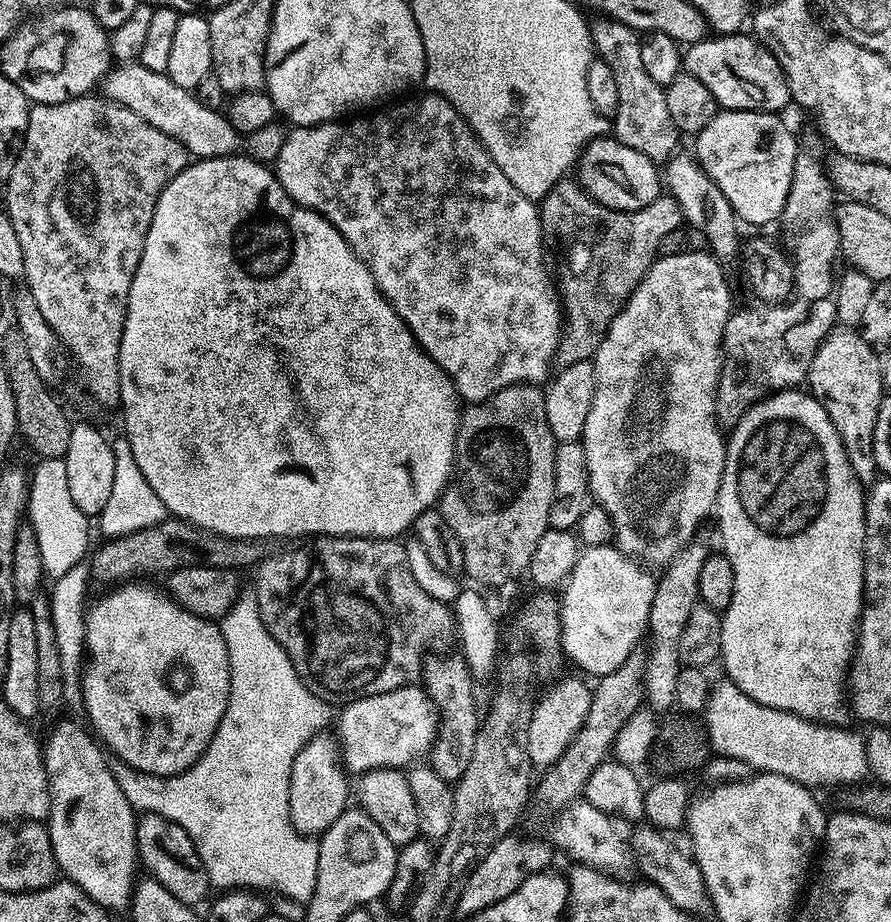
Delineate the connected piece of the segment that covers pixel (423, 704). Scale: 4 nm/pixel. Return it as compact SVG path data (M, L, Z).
M409 686L399 688L393 692L378 696L363 696L353 699L353 704L344 708L340 716L340 732L338 743L342 749L342 760L347 771L367 774L377 770L404 770L411 760L419 756L427 757L430 749L438 739L438 708L435 703L428 701L428 696L423 692L423 687Z

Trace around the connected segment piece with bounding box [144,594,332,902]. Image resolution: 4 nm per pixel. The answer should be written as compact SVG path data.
M244 594L228 613L218 620L220 625L220 633L226 642L226 650L228 651L228 669L230 670L230 694L228 695L228 705L226 706L226 714L222 718L222 722L218 726L218 730L214 734L214 738L210 742L210 746L198 758L198 762L187 772L180 773L179 776L173 776L165 779L161 788L152 788L144 796L144 804L149 808L149 813L163 817L166 821L171 821L185 831L189 839L192 840L193 847L200 859L200 864L206 870L209 885L216 890L264 890L260 888L273 888L276 892L285 892L292 900L300 900L307 902L314 894L316 889L316 875L318 874L318 858L320 857L320 845L315 839L307 836L301 836L299 832L294 830L292 819L287 814L288 807L288 779L292 773L292 763L294 758L302 750L302 746L306 746L312 740L312 737L323 733L324 728L331 718L332 712L328 709L329 701L321 698L319 695L313 694L296 673L292 666L292 659L286 654L286 650L282 650L281 646L272 635L266 630L266 626L260 617L258 610L258 602L255 595Z

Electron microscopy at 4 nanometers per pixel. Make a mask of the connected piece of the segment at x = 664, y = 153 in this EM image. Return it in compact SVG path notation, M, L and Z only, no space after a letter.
M600 16L600 19L591 21L589 25L593 51L604 60L608 60L608 66L614 78L616 90L616 112L612 115L612 134L623 145L630 146L634 151L642 152L649 156L654 162L662 162L671 155L673 151L675 129L672 127L672 120L666 108L664 92L661 87L653 83L642 64L645 60L644 50L640 42L637 42L632 29L622 23L618 23L607 16Z

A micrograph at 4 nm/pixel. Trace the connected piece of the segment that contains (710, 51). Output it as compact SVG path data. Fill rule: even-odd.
M712 34L709 40L701 38L687 45L682 52L683 71L698 78L698 82L710 90L721 109L783 113L783 108L790 104L790 93L780 63L755 35L742 35Z

